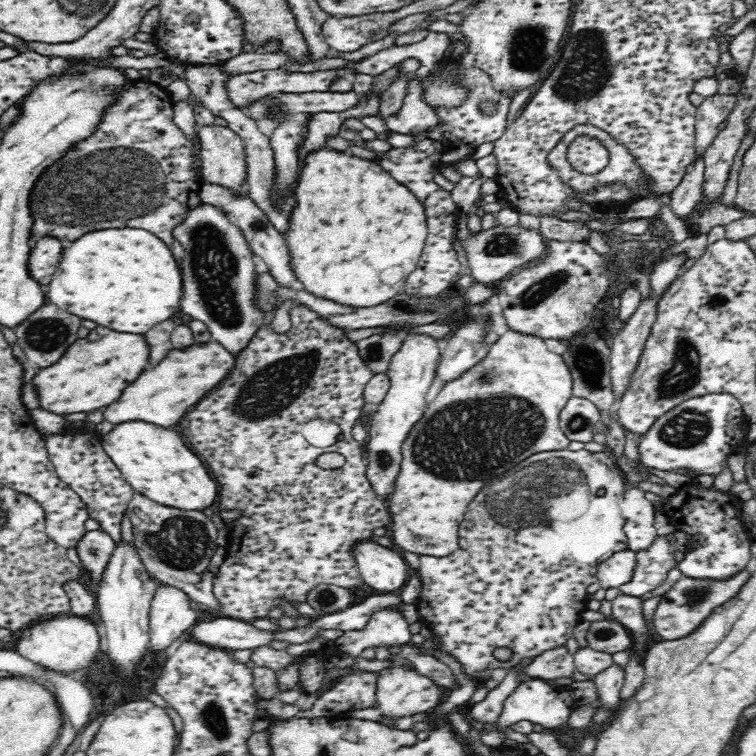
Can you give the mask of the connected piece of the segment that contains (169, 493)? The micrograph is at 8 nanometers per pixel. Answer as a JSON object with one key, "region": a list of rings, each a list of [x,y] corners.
{"region":[[[144,421],[121,422],[101,436],[101,443],[128,483],[149,499],[166,506],[200,511],[214,502],[215,480],[177,430]]]}

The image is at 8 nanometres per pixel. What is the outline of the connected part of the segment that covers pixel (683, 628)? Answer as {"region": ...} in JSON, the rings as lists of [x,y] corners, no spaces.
{"region":[[[751,569],[746,570],[744,573],[726,580],[726,582],[723,580],[692,580],[682,576],[663,596],[653,615],[652,624],[658,632],[658,636],[662,638],[662,641],[669,641],[693,633],[697,626],[700,626],[702,621],[710,616],[714,608],[723,605],[738,592],[750,573]]]}

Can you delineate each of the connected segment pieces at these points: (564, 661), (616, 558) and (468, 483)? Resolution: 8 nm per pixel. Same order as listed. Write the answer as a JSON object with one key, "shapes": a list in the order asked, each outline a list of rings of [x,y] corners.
{"shapes":[[[[564,644],[560,648],[554,648],[536,656],[534,660],[528,660],[527,665],[519,666],[519,672],[530,679],[539,678],[553,682],[555,678],[571,676],[574,668],[573,656],[566,651]]],[[[630,549],[616,552],[599,564],[597,579],[601,588],[621,588],[634,577],[636,555]]],[[[510,330],[498,341],[491,344],[490,350],[487,353],[486,357],[480,360],[475,366],[472,366],[470,370],[466,370],[466,372],[460,374],[460,376],[447,380],[444,383],[440,392],[428,403],[428,408],[424,410],[424,416],[416,422],[417,426],[409,435],[407,441],[402,444],[404,460],[402,460],[402,466],[400,466],[402,472],[398,474],[396,480],[396,488],[398,488],[398,490],[396,490],[387,501],[387,506],[392,515],[391,526],[392,534],[394,534],[394,541],[391,546],[401,552],[408,551],[419,555],[435,556],[438,558],[450,556],[450,554],[460,548],[459,526],[463,521],[466,509],[470,502],[474,500],[474,496],[480,492],[480,488],[482,488],[488,480],[492,480],[492,478],[496,478],[496,476],[502,476],[506,470],[518,466],[520,462],[526,460],[526,458],[530,458],[533,454],[567,449],[570,440],[562,433],[559,422],[562,408],[566,406],[568,400],[573,396],[573,391],[571,390],[573,382],[566,364],[562,361],[562,357],[554,352],[548,351],[542,339]]]]}

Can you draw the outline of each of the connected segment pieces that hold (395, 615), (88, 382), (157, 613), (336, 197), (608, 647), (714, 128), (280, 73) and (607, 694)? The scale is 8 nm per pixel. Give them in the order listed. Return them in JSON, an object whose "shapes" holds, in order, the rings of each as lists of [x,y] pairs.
{"shapes":[[[[387,607],[372,615],[360,630],[346,630],[335,640],[335,646],[342,652],[359,656],[366,648],[394,648],[411,643],[409,624],[399,610]]],[[[98,326],[86,338],[76,339],[56,364],[41,368],[32,381],[42,408],[62,416],[71,412],[87,413],[116,402],[149,368],[150,358],[150,344],[142,334],[116,334]]],[[[171,585],[157,587],[149,614],[149,650],[164,652],[198,622],[198,614],[190,609],[187,594]]],[[[322,145],[303,160],[296,199],[298,204],[284,238],[290,247],[292,267],[300,287],[337,304],[359,308],[378,306],[400,293],[406,278],[418,264],[428,236],[426,209],[408,187],[384,170],[378,159],[361,158],[350,151]]],[[[615,619],[593,622],[587,633],[589,647],[613,654],[619,650],[629,651],[633,642],[629,632]]],[[[716,94],[706,98],[696,109],[695,150],[697,158],[703,158],[704,152],[714,144],[722,129],[721,124],[731,114],[738,95]]],[[[348,67],[331,68],[320,72],[310,73],[286,73],[286,68],[278,68],[278,70],[260,70],[258,72],[240,73],[232,76],[226,82],[227,90],[229,91],[230,99],[236,107],[245,108],[248,103],[255,101],[257,98],[272,95],[276,93],[312,93],[312,92],[331,92],[331,87],[336,80],[346,78],[353,80],[361,72]]],[[[617,664],[609,666],[606,670],[592,677],[599,690],[599,705],[602,710],[616,712],[620,708],[622,702],[619,700],[619,694],[624,684],[624,678],[626,678],[624,667]]]]}

